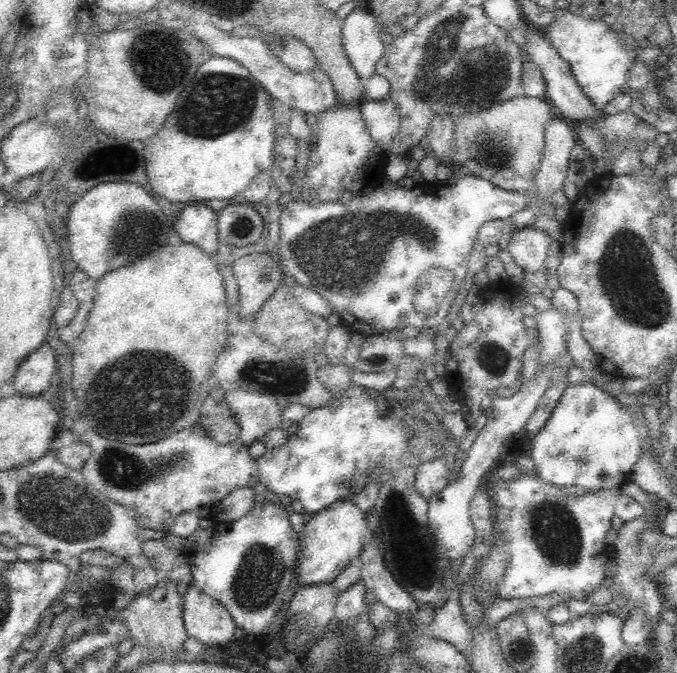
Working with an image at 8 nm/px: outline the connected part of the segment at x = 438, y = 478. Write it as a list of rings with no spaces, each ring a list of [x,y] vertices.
[[[438,453],[433,460],[424,461],[415,470],[414,486],[424,497],[428,498],[448,485],[448,472],[450,469],[446,463],[445,456]]]

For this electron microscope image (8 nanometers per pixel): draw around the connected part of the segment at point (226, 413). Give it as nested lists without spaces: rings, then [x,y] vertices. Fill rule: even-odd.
[[[224,400],[216,402],[208,415],[202,419],[202,426],[206,428],[208,436],[214,438],[214,441],[219,444],[226,445],[239,440],[237,419]]]

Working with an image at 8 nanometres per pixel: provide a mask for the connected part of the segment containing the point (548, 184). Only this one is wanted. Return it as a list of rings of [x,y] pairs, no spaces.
[[[550,119],[544,129],[545,148],[535,177],[535,186],[542,199],[563,190],[568,176],[569,156],[578,144],[574,126],[568,120]]]

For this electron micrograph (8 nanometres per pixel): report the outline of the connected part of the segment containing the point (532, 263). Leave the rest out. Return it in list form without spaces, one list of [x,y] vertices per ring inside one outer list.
[[[535,226],[513,231],[507,246],[511,259],[523,268],[523,272],[538,272],[545,268],[548,245],[555,236]]]

